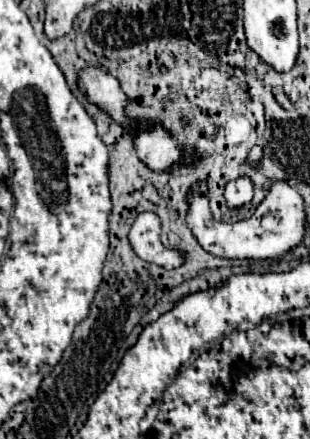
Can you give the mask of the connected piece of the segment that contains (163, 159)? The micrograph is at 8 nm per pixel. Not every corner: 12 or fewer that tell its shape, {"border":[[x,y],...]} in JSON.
{"border":[[140,132],[136,152],[152,170],[180,158],[166,132]]}

